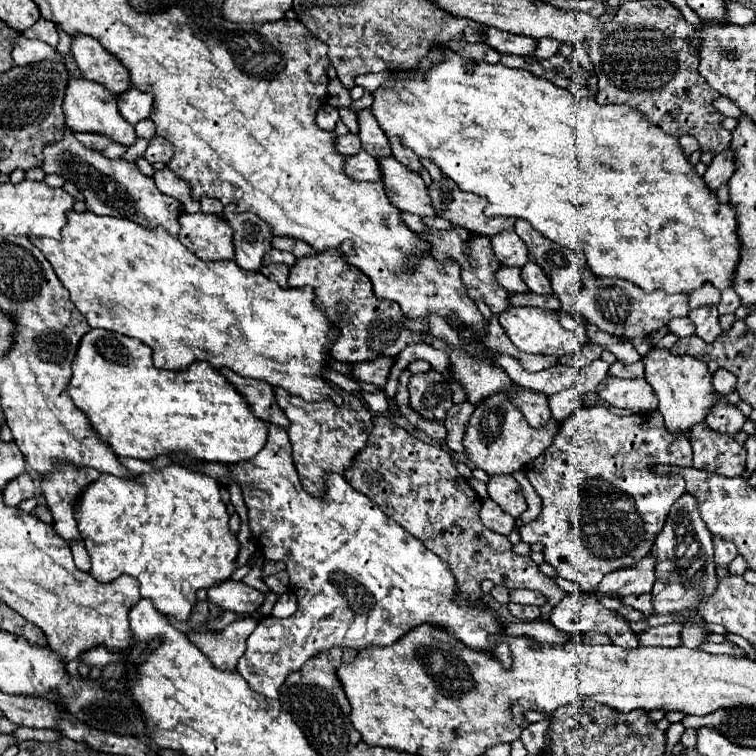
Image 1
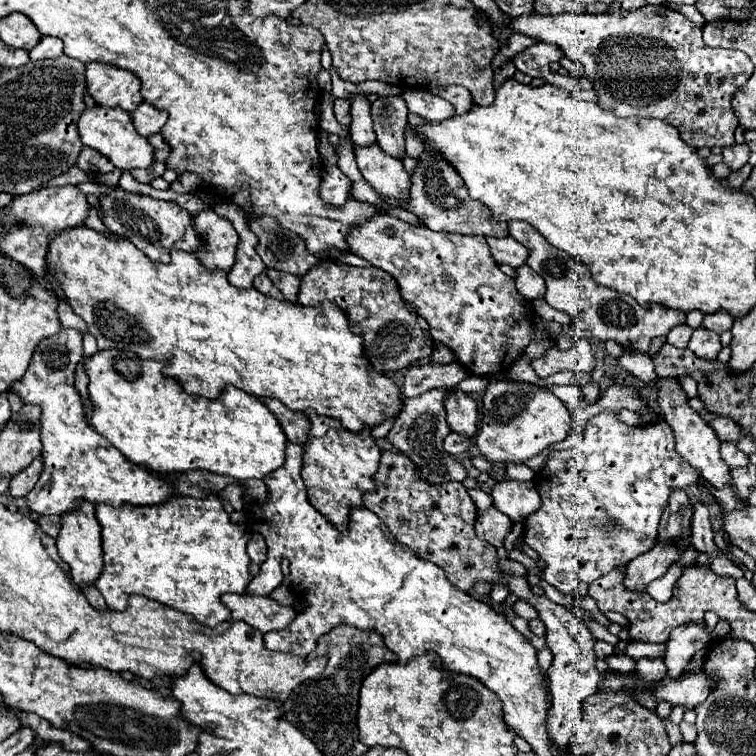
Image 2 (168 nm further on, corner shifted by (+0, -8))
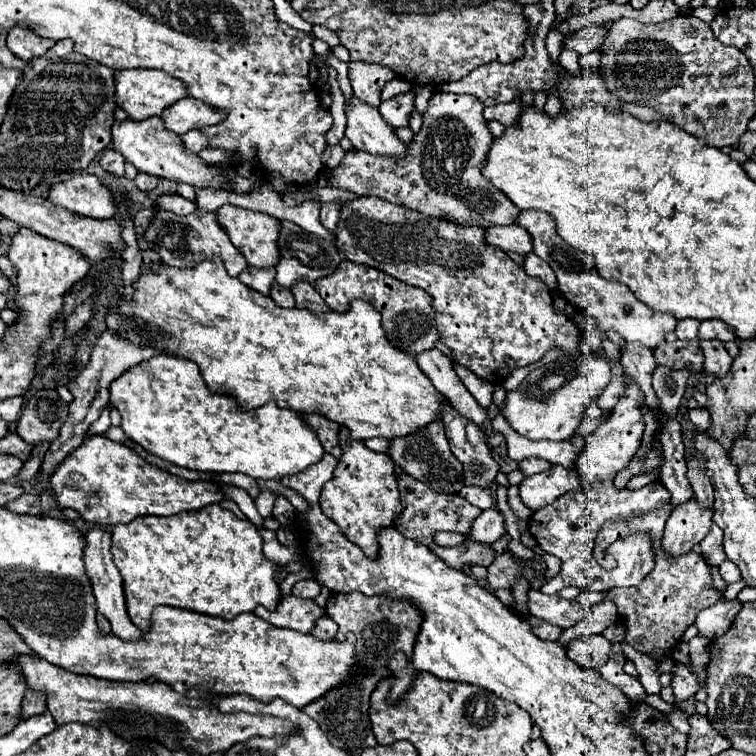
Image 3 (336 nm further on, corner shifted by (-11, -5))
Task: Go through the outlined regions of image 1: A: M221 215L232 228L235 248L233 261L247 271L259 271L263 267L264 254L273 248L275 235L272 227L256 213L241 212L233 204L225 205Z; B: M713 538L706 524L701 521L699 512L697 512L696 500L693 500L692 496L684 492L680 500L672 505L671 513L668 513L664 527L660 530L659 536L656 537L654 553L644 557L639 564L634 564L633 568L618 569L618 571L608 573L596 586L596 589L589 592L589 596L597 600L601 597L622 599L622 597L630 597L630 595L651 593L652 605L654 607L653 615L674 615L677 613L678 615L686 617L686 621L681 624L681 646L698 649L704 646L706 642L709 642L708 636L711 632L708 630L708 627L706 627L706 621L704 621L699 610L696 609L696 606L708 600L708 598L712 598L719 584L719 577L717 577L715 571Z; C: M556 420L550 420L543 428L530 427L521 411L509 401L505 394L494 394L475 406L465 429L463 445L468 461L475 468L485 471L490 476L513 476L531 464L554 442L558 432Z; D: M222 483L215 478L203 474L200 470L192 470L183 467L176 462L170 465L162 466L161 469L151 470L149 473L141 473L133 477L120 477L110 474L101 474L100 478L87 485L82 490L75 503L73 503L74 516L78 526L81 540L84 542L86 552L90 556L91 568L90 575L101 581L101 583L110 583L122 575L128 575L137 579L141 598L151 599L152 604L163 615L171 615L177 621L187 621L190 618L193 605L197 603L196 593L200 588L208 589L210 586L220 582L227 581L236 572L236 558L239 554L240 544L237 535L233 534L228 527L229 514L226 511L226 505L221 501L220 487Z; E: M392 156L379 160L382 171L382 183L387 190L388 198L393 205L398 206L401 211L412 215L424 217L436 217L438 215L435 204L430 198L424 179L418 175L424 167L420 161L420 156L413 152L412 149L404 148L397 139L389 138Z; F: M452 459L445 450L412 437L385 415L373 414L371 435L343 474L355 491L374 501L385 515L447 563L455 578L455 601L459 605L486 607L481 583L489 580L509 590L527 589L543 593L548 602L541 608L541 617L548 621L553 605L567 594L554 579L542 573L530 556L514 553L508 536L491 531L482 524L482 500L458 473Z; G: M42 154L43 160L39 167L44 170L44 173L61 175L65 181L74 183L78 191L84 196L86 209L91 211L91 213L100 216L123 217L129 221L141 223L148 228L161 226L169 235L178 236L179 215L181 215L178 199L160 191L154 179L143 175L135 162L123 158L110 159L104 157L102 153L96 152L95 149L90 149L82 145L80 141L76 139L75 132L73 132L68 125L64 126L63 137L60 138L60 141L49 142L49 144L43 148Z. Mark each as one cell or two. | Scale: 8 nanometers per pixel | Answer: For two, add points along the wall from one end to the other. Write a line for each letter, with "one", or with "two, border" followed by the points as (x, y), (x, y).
A: one
B: two, border (653, 553), (654, 582), (651, 592)
C: one
D: one
E: two, border (392, 156), (405, 166), (417, 174)
F: one
G: one

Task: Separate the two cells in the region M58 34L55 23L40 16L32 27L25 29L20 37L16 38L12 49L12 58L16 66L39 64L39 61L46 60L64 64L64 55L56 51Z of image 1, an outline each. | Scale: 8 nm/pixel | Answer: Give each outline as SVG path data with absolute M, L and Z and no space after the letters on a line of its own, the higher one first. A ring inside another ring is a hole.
M40 16L40 19L32 25L32 27L25 29L22 34L26 39L36 39L48 43L51 47L58 45L58 31L56 31L55 23L48 21L48 18Z
M24 34L16 38L12 49L12 58L16 66L39 64L39 61L55 61L64 64L64 55L60 55L55 47L36 39L26 39Z

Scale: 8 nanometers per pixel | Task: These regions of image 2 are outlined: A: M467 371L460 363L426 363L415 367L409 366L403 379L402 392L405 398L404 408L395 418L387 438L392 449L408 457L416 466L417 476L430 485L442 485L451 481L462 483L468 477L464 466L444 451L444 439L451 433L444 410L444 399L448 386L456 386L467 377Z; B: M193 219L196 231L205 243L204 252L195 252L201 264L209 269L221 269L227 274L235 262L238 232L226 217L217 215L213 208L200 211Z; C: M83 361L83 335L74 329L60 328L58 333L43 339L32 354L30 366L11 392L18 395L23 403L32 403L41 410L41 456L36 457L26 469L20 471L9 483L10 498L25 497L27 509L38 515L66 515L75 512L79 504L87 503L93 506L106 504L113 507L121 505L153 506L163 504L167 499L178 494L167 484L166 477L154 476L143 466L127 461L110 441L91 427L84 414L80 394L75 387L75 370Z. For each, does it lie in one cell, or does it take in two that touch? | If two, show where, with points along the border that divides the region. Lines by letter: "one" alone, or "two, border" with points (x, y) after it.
A: two, border (444, 388), (431, 388), (421, 394), (405, 398)
B: one
C: two, border (42, 456), (43, 466), (40, 474), (25, 497)

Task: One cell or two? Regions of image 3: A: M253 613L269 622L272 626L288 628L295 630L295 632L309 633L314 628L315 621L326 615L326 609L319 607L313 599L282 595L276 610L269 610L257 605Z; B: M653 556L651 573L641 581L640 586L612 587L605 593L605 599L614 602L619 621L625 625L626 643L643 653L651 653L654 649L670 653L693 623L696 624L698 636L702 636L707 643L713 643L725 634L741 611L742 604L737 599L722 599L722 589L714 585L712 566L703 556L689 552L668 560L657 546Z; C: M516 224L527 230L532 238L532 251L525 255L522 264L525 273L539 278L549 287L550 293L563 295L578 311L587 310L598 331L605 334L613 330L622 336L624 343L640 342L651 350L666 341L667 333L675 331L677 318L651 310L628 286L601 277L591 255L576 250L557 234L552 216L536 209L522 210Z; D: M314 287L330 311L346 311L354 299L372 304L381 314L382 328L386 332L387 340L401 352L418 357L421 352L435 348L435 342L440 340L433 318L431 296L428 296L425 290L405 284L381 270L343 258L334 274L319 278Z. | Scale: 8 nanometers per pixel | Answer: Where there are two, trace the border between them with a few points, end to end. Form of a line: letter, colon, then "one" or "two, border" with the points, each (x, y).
A: one
B: two, border (722, 599), (719, 599), (709, 607), (705, 607), (696, 616), (695, 623)
C: two, border (531, 251), (538, 255), (552, 270), (556, 278), (558, 293)
D: one

